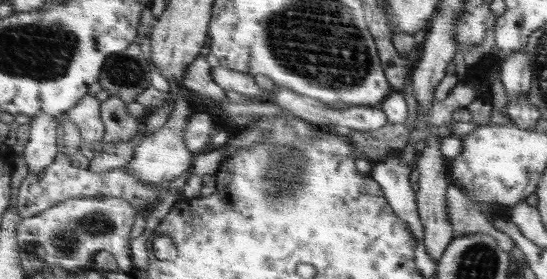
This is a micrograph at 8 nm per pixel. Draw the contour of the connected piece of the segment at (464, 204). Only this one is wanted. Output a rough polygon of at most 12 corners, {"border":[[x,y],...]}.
{"border":[[446,188],[454,237],[484,232],[510,254],[514,241],[496,229],[474,202]]}

